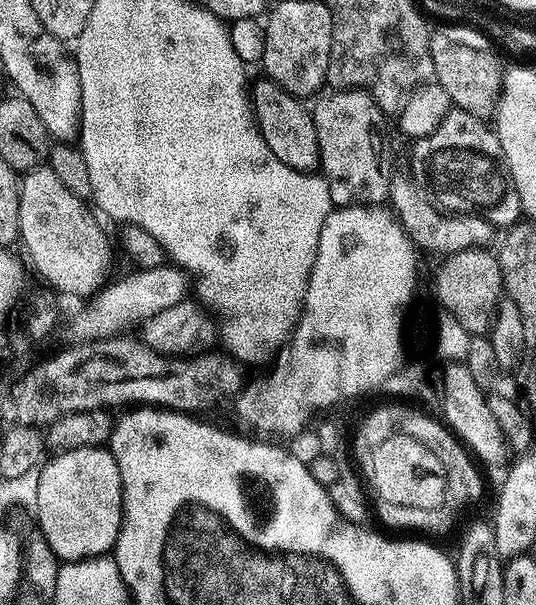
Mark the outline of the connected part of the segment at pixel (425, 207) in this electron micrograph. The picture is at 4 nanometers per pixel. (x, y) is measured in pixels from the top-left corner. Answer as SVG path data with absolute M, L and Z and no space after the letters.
M393 171L387 203L405 235L421 253L437 252L438 257L445 258L456 251L491 245L494 226L483 215L442 214L441 209L429 199L424 189L413 183L407 171L404 172Z

